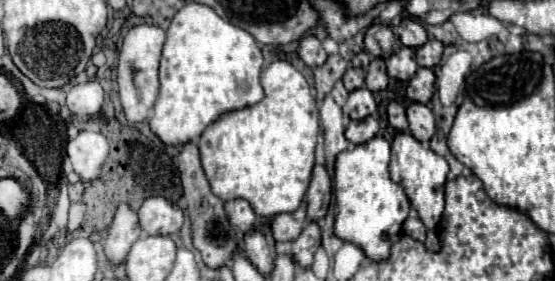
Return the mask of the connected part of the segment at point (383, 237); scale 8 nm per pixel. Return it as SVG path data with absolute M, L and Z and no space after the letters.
M377 136L373 142L365 142L365 146L341 152L335 160L335 234L345 242L361 246L375 262L389 258L389 248L399 240L401 224L411 210L403 188L389 178L389 154L391 144L383 136Z

